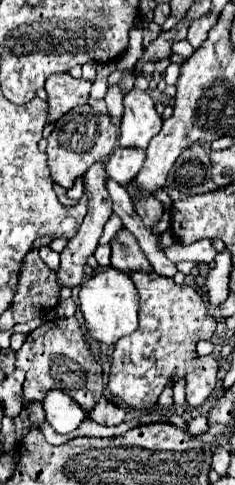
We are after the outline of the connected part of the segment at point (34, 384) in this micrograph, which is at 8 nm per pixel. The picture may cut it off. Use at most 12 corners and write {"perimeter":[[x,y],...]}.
{"perimeter":[[76,317],[26,337],[16,367],[24,399],[58,389],[88,413],[104,391],[102,367]]}

